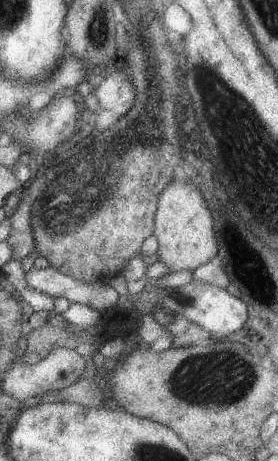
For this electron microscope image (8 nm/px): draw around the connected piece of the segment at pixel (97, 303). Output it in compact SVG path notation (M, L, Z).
M31 267L24 273L25 282L32 290L50 298L64 297L70 304L86 305L102 314L117 303L118 293L101 281L85 283L71 275L65 275L52 267L37 270Z

